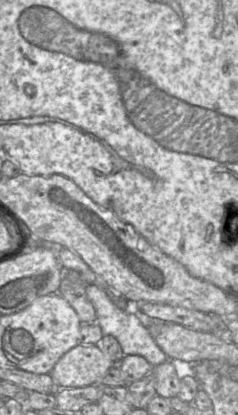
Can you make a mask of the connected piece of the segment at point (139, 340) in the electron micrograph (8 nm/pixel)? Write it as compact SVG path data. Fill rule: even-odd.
M88 285L86 294L96 310L96 323L101 327L103 336L114 336L121 345L124 355L139 355L144 357L153 367L168 360L163 350L157 345L147 328L147 320L134 308L121 309L96 285Z

